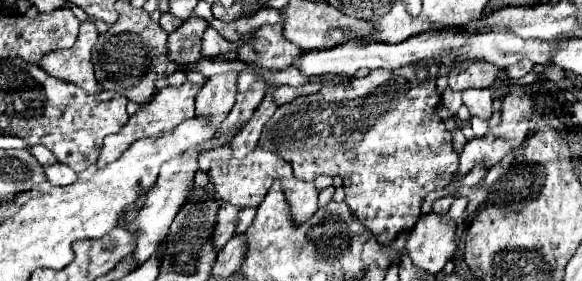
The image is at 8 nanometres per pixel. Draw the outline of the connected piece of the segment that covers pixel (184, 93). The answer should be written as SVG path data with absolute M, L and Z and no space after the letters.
M184 82L180 88L162 88L158 90L150 102L142 104L140 110L130 116L128 124L118 132L118 134L112 134L104 140L104 148L100 152L100 158L98 158L98 168L114 162L120 158L120 154L130 148L136 140L144 138L144 136L160 136L160 132L172 132L172 128L176 128L180 122L188 120L188 116L194 116L194 98L198 94L198 86L194 86L192 82Z

